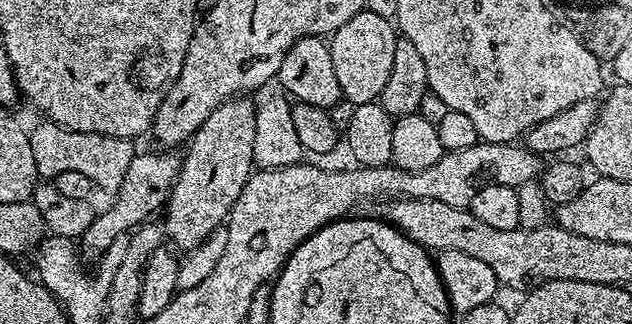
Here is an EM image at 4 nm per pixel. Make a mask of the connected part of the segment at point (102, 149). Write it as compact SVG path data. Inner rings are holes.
M48 119L42 125L29 129L31 139L31 156L35 158L38 178L52 179L62 171L80 171L87 175L98 190L108 195L116 195L119 187L123 187L123 179L127 179L127 167L131 167L131 159L135 155L134 142L127 137L112 137L98 133L71 131Z

